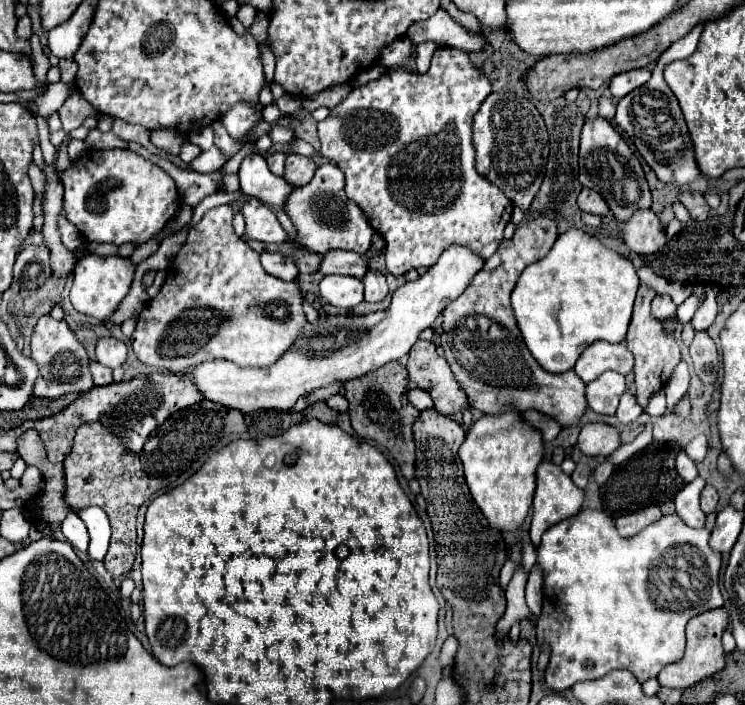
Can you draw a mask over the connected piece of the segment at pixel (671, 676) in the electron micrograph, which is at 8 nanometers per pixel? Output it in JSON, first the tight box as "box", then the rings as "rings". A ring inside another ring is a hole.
{"box":[658,609,728,689],"rings":[[[712,609],[708,613],[696,615],[694,619],[688,621],[686,627],[686,637],[688,637],[688,645],[686,645],[686,655],[678,661],[672,663],[668,667],[664,667],[658,675],[658,681],[662,687],[678,687],[678,689],[686,689],[692,687],[694,683],[712,677],[716,671],[720,671],[724,667],[724,649],[722,649],[722,633],[728,627],[728,611],[726,609]]]}

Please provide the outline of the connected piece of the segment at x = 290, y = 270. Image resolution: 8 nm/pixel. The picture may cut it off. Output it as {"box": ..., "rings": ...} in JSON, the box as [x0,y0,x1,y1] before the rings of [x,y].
{"box":[262,253,298,281],"rings":[[[262,253],[262,267],[266,273],[284,279],[284,281],[294,281],[298,277],[298,267],[296,261],[284,253]]]}

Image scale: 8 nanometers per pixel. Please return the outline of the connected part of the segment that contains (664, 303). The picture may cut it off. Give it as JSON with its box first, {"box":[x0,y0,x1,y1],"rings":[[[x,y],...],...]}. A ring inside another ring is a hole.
{"box":[652,295,676,319],"rings":[[[656,295],[652,301],[652,313],[658,319],[668,319],[668,317],[676,315],[676,305],[670,299],[670,295]]]}

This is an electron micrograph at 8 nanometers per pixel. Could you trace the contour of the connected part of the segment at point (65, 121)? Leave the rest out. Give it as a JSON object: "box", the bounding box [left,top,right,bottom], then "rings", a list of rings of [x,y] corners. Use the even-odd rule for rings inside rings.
{"box":[60,91,92,133],"rings":[[[72,91],[72,95],[68,97],[68,101],[60,109],[62,129],[66,133],[78,129],[84,123],[84,119],[90,115],[90,111],[92,111],[92,107],[82,99],[82,95],[78,91]]]}

